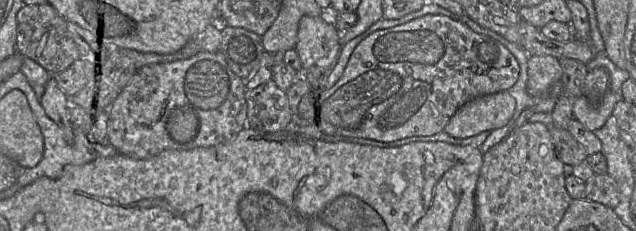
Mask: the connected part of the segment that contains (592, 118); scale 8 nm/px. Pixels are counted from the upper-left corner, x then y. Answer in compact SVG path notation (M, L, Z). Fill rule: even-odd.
M608 91L598 104L592 104L585 97L578 97L573 105L573 117L587 130L595 132L602 128L613 116L613 110L620 102L620 95Z

